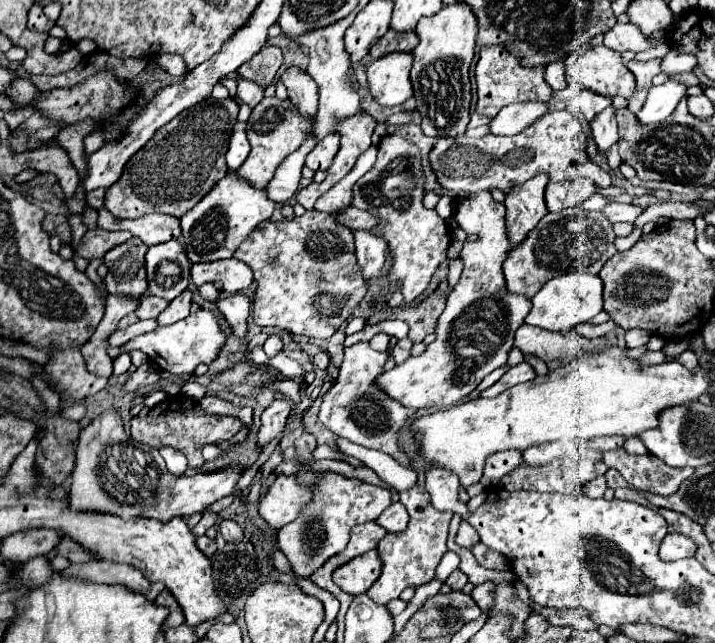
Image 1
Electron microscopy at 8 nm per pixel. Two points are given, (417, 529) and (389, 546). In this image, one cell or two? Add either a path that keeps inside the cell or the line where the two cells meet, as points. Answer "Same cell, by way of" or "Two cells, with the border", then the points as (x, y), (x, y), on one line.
Same cell, by way of (388, 543)

